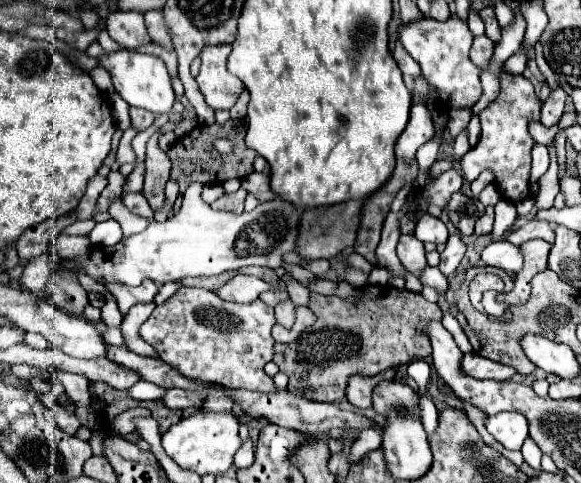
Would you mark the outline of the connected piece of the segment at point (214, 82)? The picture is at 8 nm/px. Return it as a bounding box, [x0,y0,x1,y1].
[197,45,245,111]

